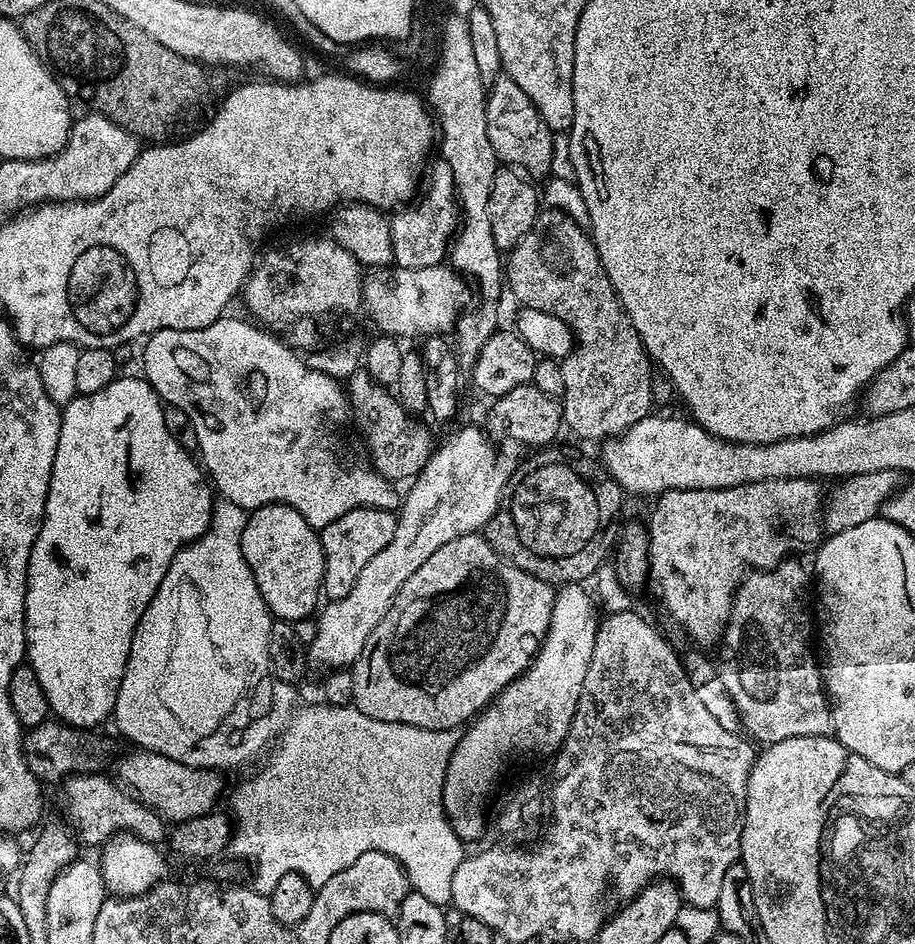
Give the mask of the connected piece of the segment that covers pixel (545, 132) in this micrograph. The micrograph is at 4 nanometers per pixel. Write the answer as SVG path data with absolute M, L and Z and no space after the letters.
M506 74L491 81L486 91L486 134L490 137L490 146L494 146L497 161L504 166L519 166L532 178L547 177L551 173L554 133L546 126L546 122L542 122L542 114L538 114L534 102L530 102L530 98L526 98L526 93L522 91L522 86L518 86L518 82L514 82L514 78Z

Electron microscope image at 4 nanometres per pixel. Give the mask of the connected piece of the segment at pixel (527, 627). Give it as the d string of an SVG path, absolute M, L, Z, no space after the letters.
M471 532L454 538L454 542L446 542L446 546L438 546L438 550L434 550L434 554L430 554L430 558L426 558L426 562L422 562L422 566L418 566L418 570L414 570L414 574L406 578L406 582L402 582L402 590L398 590L398 594L392 600L390 610L386 610L382 622L374 626L374 634L366 638L366 646L362 646L362 654L358 654L356 663L351 665L350 671L354 678L352 704L362 714L370 718L378 718L378 722L418 726L435 732L456 730L467 725L492 703L504 687L517 680L532 665L532 660L540 650L540 643L543 642L544 635L548 633L550 614L557 595L557 589L553 585L534 578L534 574L526 574L518 570L518 566L514 566L509 560L502 559L483 535Z

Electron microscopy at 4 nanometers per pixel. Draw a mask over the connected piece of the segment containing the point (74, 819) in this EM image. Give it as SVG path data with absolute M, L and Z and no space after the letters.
M71 775L62 784L64 787L64 812L68 815L69 820L67 823L81 845L103 846L113 836L121 834L137 836L139 840L144 840L147 844L160 846L165 843L166 821L159 812L149 808L143 800L125 790L115 779L110 780L106 776L92 775Z

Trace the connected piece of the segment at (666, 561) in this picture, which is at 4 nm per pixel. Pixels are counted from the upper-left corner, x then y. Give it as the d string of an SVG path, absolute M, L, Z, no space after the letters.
M790 478L788 480L763 480L762 482L750 482L742 486L730 486L729 488L691 488L690 490L670 490L662 492L655 497L652 508L652 517L646 520L648 533L648 578L647 583L652 584L652 592L660 599L662 607L668 611L668 616L693 640L693 645L715 645L724 635L724 628L728 625L732 600L736 597L736 590L740 587L741 580L753 570L767 570L775 568L777 564L795 557L796 552L811 553L821 543L824 531L824 509L826 507L825 489L820 489L819 479L807 480L806 478Z

